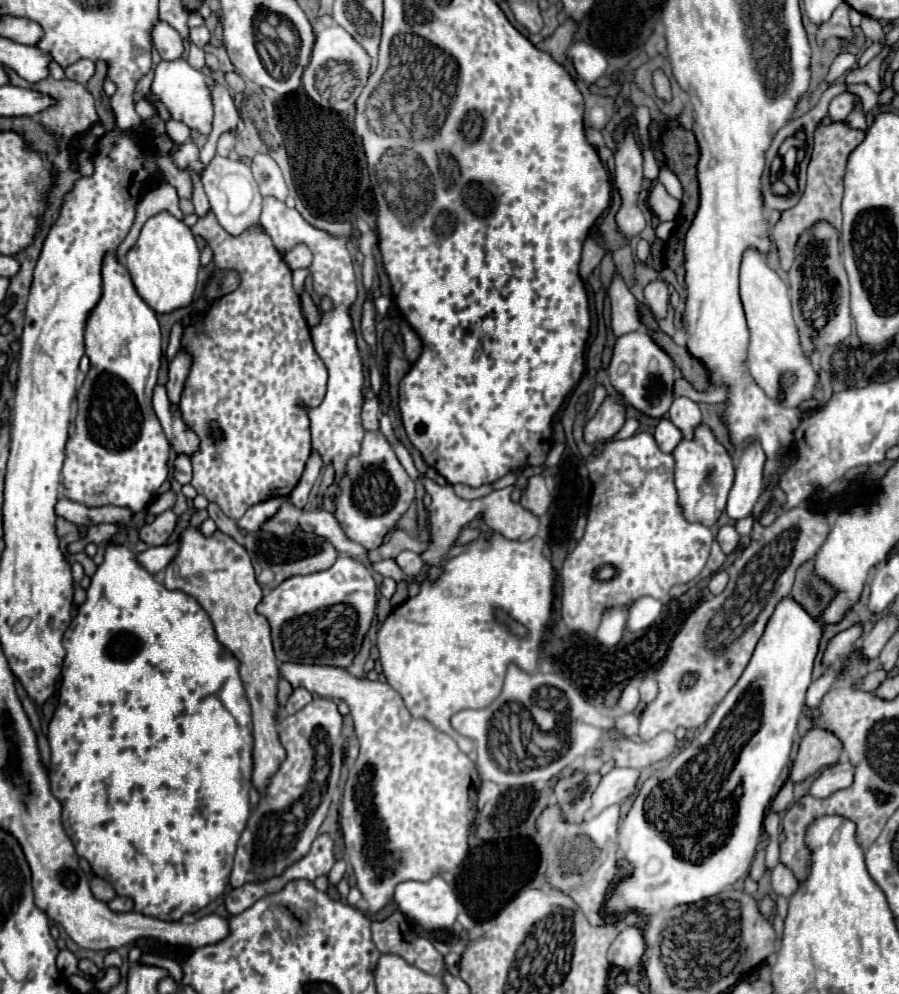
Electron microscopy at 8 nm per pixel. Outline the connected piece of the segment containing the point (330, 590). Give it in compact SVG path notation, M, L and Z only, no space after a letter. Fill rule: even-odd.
M340 555L338 561L318 573L294 575L274 587L258 605L272 627L272 643L280 663L306 663L350 667L360 653L362 641L374 619L376 609L376 583L370 569L348 557Z

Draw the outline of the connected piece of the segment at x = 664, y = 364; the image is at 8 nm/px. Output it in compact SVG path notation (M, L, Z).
M646 329L626 333L616 339L614 355L608 365L610 383L622 393L624 401L634 405L638 411L660 419L672 401L672 383L674 383L674 363L666 351L662 351Z

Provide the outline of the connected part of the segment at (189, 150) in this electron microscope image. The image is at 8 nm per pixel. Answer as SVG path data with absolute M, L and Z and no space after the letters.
M192 141L182 143L182 147L180 147L172 157L174 157L176 165L182 167L182 169L186 169L188 165L192 165L198 173L202 171L202 163L198 161L198 147L196 147Z

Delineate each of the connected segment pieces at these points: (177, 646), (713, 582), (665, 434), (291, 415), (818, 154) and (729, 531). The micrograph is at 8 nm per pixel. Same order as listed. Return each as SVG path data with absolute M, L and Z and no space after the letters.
M120 543L106 545L104 561L92 575L88 597L78 607L78 615L66 629L62 645L66 649L66 657L62 665L60 703L48 727L48 743L52 749L50 783L54 797L62 805L62 825L66 825L76 853L90 863L98 877L106 879L114 887L116 895L130 897L136 913L162 921L178 921L186 913L204 909L226 889L236 843L250 813L250 705L238 675L238 661L224 645L218 643L206 611L194 601L194 597L182 591L170 591L162 583L154 581L154 577L138 563L136 553Z
M718 571L718 573L710 579L708 589L710 589L712 595L714 595L714 593L722 593L722 589L726 587L726 583L728 583L728 575L726 575L726 571Z
M662 417L654 429L654 439L658 443L658 447L664 451L664 453L672 453L672 449L678 445L678 441L682 439L682 433L680 429L666 417Z
M208 211L204 217L198 217L192 233L200 235L212 249L214 271L234 269L242 277L236 291L210 301L206 311L194 315L194 321L184 325L182 349L190 355L192 365L180 399L182 421L200 439L198 451L190 457L190 485L198 495L216 503L224 515L238 521L248 507L270 499L270 495L290 495L300 481L310 457L310 421L298 403L306 407L320 405L326 393L328 371L314 351L310 329L302 317L300 297L292 287L292 271L264 227L252 225L234 237L226 233L214 213Z
M830 123L830 125L818 125L814 133L814 151L812 151L812 161L808 165L808 183L806 191L802 195L802 201L794 209L788 209L782 213L780 221L772 229L772 239L780 257L780 267L784 271L790 269L790 261L794 259L794 245L814 221L826 219L830 221L836 229L842 227L842 211L840 211L840 201L842 201L842 177L846 169L848 155L862 143L864 131L856 131L846 127L844 123Z
M724 525L720 531L718 531L718 543L722 547L722 551L726 555L730 555L736 547L738 547L738 541L740 541L740 535L736 533L736 529L732 525Z

